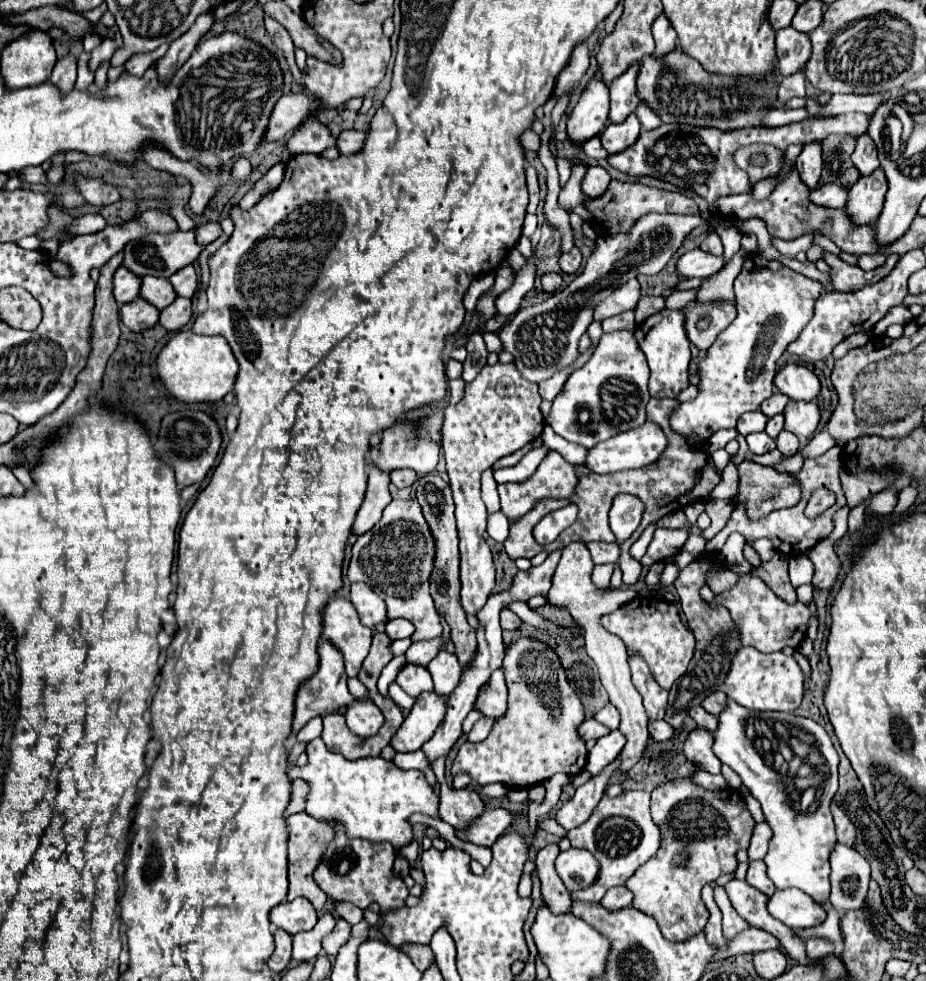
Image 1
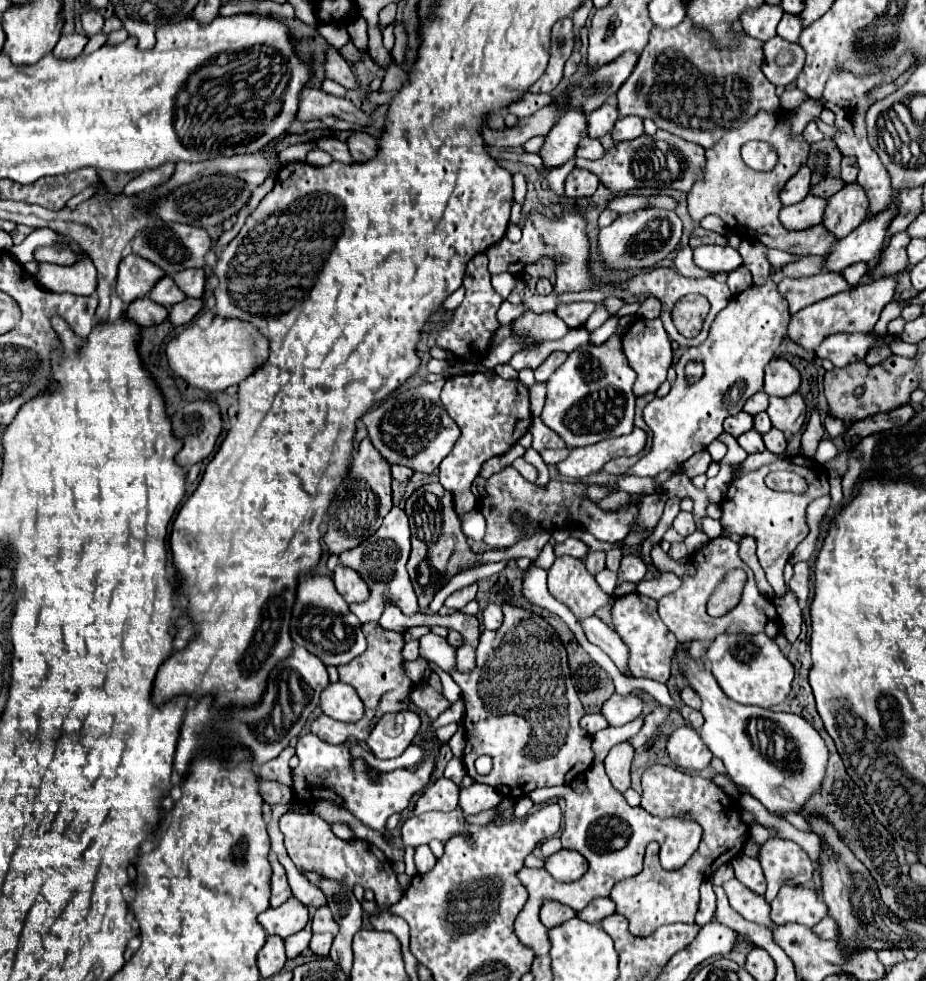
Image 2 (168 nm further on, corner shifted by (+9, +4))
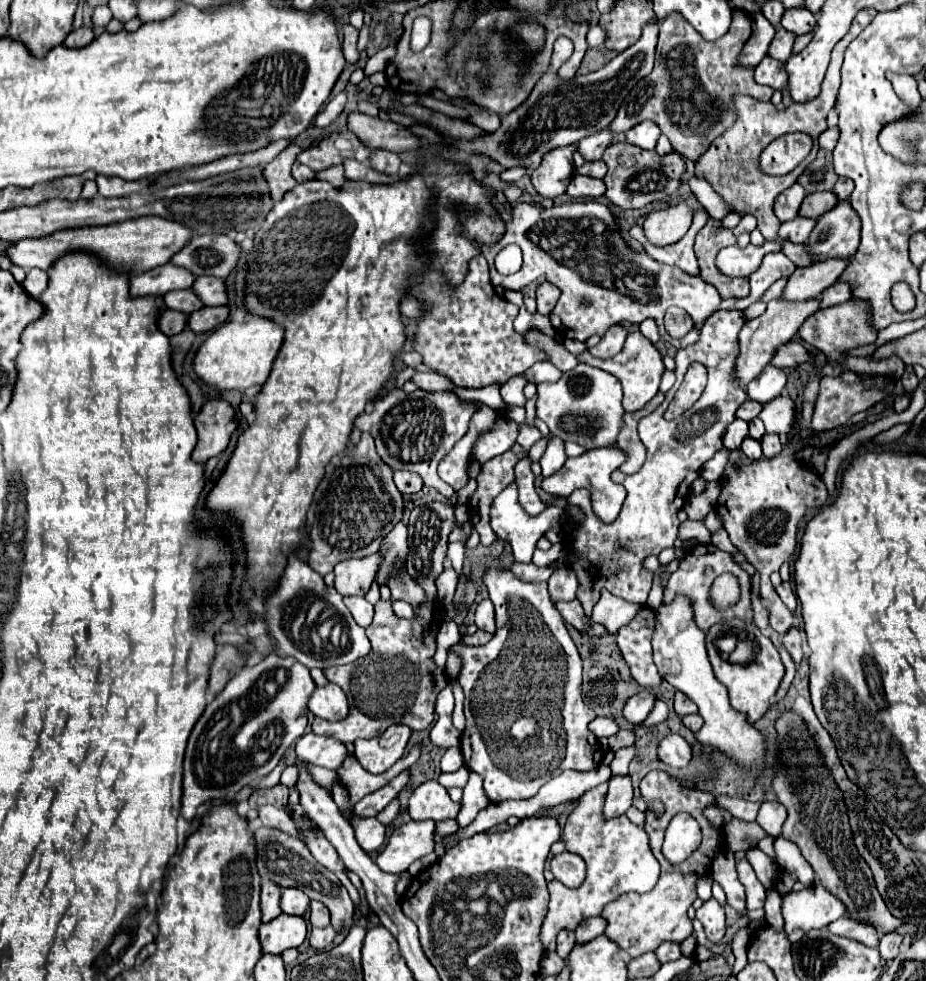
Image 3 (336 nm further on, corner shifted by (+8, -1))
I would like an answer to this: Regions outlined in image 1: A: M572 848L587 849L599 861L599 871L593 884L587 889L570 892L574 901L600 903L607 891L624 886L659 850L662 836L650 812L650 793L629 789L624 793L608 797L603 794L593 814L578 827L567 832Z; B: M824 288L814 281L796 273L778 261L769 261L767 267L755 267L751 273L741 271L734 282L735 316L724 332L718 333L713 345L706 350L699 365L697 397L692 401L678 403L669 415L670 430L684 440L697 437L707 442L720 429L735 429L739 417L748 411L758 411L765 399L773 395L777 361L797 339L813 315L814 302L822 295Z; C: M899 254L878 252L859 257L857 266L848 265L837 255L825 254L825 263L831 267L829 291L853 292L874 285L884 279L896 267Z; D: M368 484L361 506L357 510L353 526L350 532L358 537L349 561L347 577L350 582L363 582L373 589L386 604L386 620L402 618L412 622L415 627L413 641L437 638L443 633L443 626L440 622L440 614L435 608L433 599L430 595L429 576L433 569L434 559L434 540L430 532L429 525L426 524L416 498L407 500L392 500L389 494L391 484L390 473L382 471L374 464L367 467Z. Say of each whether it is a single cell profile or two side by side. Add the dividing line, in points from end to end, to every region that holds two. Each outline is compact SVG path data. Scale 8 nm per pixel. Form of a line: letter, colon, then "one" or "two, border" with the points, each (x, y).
A: one
B: one
C: two, border (887, 255), (885, 260), (872, 270), (866, 271), (857, 266)
D: two, border (391, 499), (383, 510), (381, 518), (369, 530), (358, 537)

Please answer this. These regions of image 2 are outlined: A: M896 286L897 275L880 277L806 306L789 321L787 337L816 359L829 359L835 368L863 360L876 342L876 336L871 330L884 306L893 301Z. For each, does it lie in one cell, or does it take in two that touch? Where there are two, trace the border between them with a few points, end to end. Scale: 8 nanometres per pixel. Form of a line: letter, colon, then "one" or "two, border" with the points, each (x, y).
A: two, border (870, 332), (832, 333), (815, 349), (813, 354)

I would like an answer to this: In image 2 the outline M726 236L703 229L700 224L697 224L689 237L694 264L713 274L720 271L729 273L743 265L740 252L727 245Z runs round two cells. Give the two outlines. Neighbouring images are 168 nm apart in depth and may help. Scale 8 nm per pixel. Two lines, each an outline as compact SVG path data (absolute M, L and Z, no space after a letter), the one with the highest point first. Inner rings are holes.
M697 224L696 229L692 231L689 237L689 246L691 248L698 247L699 245L715 244L715 245L726 245L727 235L716 233L715 231L709 231L703 229L700 224Z
M706 244L692 248L693 262L705 271L729 273L743 265L743 259L738 250L732 249L727 244Z

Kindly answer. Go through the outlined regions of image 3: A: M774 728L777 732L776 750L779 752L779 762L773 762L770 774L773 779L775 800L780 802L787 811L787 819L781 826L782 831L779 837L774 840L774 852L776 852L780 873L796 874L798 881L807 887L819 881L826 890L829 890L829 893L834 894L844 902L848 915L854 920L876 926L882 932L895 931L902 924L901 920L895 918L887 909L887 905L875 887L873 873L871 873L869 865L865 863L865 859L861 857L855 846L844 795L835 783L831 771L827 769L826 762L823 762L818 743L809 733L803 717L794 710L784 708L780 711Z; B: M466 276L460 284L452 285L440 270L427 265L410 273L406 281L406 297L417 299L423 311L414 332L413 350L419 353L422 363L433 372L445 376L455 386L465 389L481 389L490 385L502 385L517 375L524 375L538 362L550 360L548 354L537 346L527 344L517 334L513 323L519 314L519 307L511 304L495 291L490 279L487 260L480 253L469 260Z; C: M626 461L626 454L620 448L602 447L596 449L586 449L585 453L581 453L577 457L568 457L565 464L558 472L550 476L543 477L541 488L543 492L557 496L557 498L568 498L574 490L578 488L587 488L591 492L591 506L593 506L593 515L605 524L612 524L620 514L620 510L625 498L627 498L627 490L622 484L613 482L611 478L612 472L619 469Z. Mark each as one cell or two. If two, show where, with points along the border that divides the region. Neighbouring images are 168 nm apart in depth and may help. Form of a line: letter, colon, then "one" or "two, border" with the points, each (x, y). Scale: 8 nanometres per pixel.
A: two, border (778, 837), (789, 839), (796, 846), (800, 854), (810, 865), (813, 875), (817, 880)
B: one
C: one

